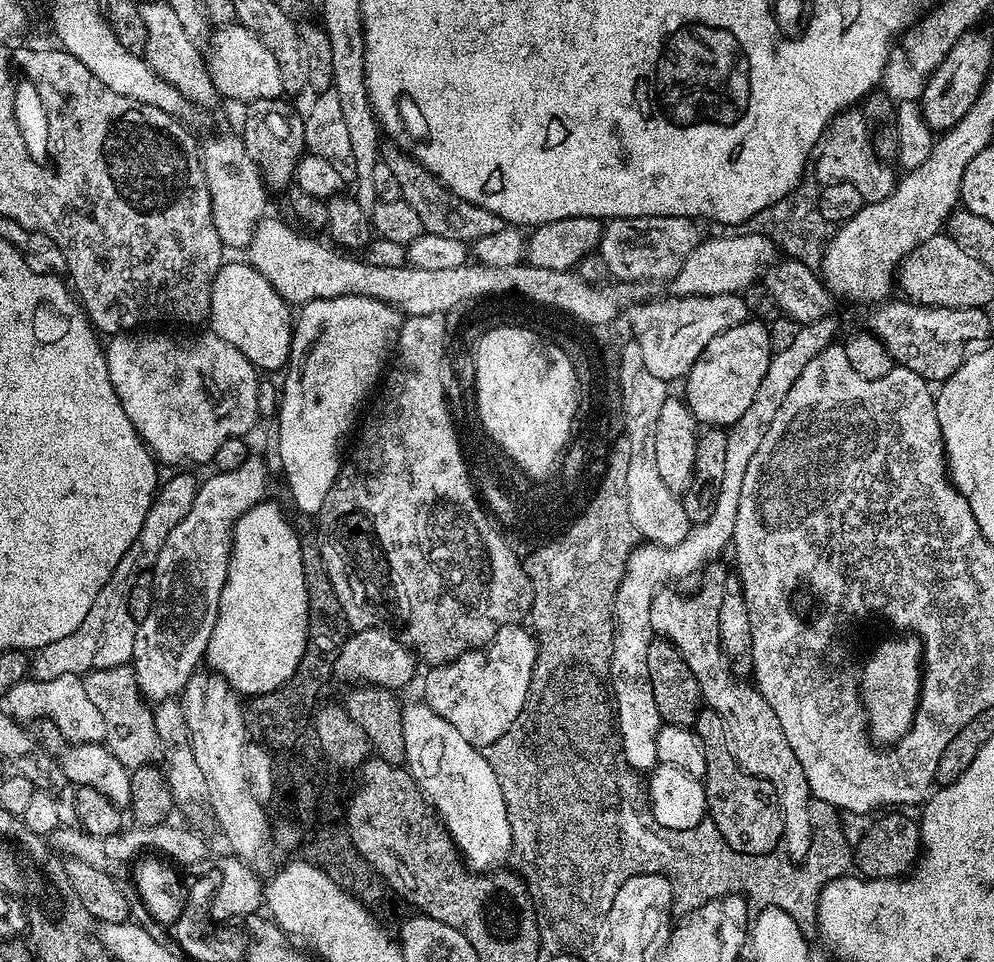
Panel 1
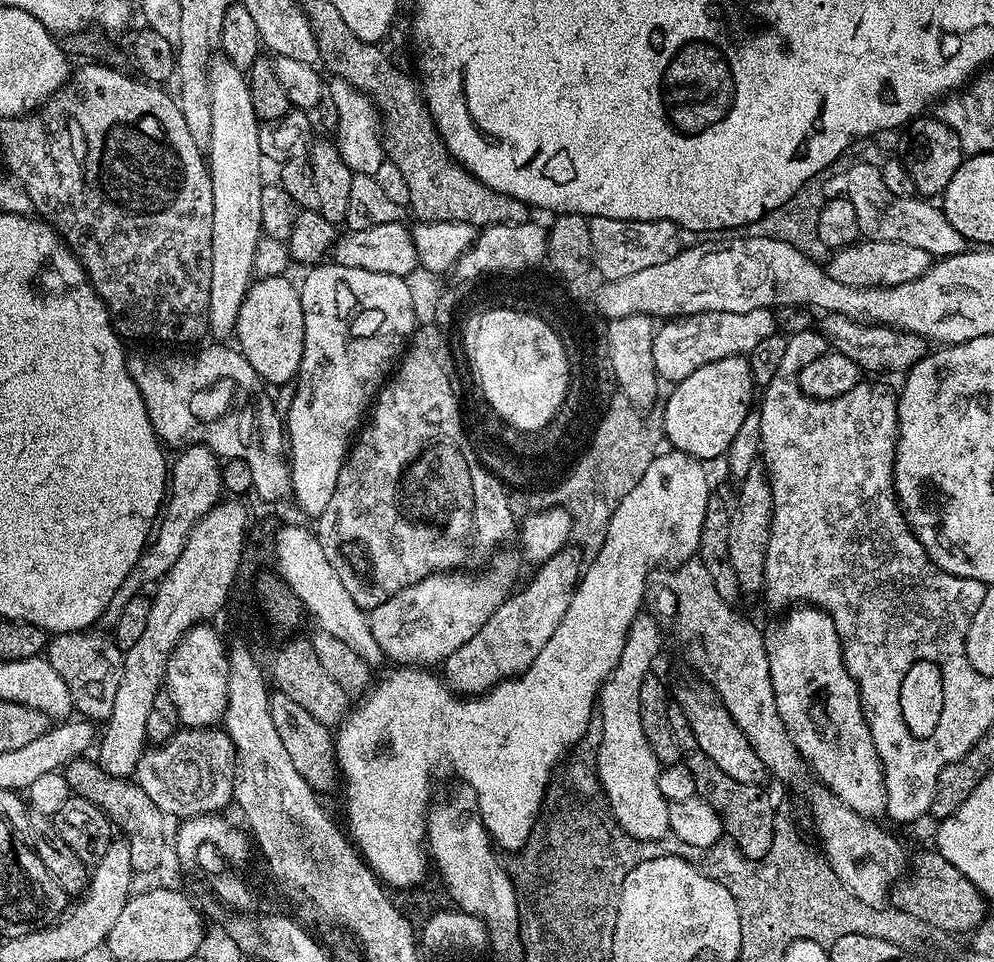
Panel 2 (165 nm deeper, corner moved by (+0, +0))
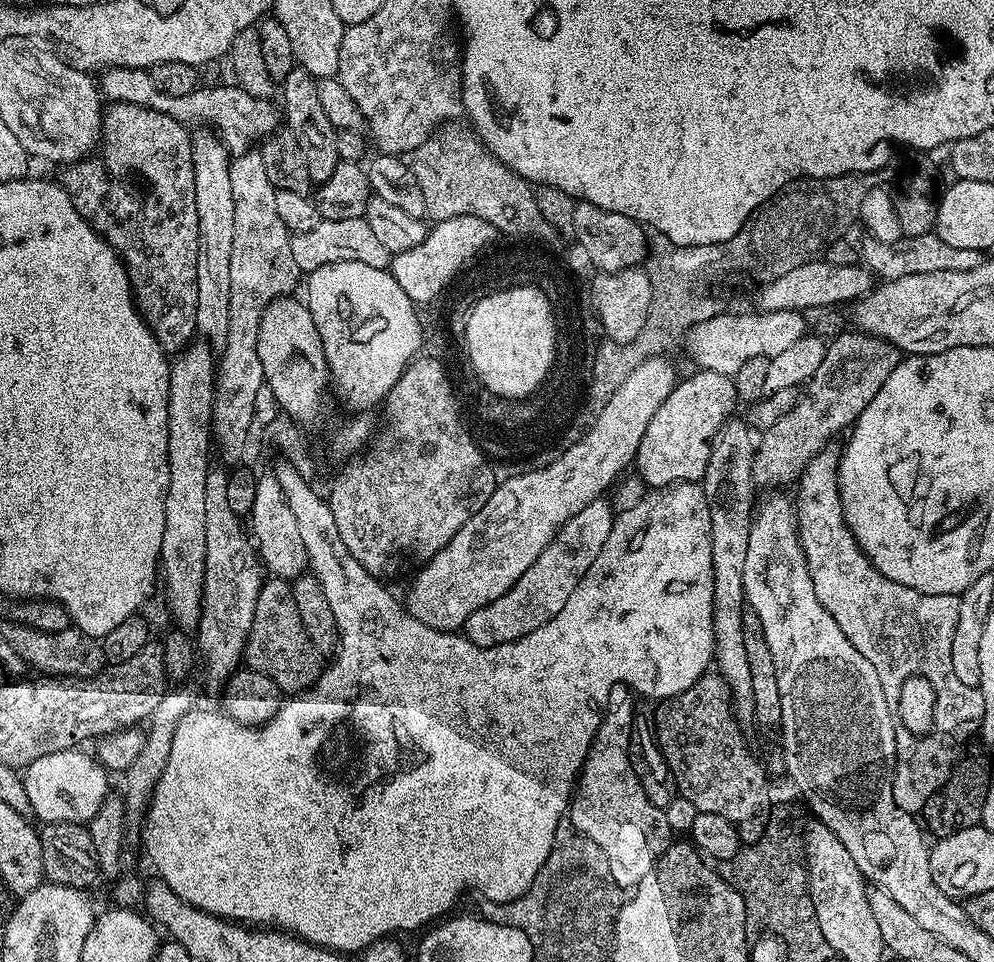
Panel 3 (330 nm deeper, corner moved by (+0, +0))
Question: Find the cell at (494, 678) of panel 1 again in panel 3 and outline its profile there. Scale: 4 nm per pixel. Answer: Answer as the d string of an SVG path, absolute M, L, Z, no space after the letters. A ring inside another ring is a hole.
M601 498L590 502L590 506L582 506L582 510L578 510L578 514L570 518L570 522L560 527L546 550L538 554L534 566L530 566L530 570L526 570L526 574L522 574L522 578L518 578L518 582L514 582L514 586L510 586L510 590L502 594L502 598L494 598L494 602L470 614L462 629L463 635L470 642L489 648L514 642L530 634L530 630L538 630L538 626L550 622L550 618L554 618L558 610L566 606L566 598L574 594L574 586L578 586L594 558L598 558L598 550L606 546L606 538L614 519L614 508L606 501L607 499Z

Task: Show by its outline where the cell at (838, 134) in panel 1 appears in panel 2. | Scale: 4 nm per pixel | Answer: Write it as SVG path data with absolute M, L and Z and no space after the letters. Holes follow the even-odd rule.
M852 164L849 168L833 171L824 183L825 197L844 197L854 206L858 214L858 226L861 233L870 240L889 240L906 246L918 246L926 250L933 258L953 256L965 251L966 241L946 218L943 207L936 208L931 199L917 198L915 195L895 196L886 190L882 174L877 165Z

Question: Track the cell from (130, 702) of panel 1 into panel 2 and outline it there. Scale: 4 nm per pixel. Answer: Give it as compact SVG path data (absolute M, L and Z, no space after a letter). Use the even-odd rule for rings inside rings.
M85 630L53 635L48 641L46 659L54 670L58 670L62 682L66 682L73 709L93 722L106 722L114 710L114 694L118 694L118 686L122 682L124 653L115 640L107 635L98 636L95 632Z

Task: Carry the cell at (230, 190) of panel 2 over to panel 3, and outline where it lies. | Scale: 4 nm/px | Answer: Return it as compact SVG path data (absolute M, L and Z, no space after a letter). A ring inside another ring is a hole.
M193 343L187 350L179 353L171 361L170 367L170 398L168 399L168 461L170 462L170 482L166 490L166 530L162 532L162 550L160 551L159 571L162 573L162 588L168 591L168 608L172 611L175 623L185 630L192 630L200 622L200 604L204 601L204 575L206 574L206 478L210 471L208 465L208 451L214 448L214 433L212 430L212 399L216 397L216 374L218 371L217 361L213 353L203 343Z

